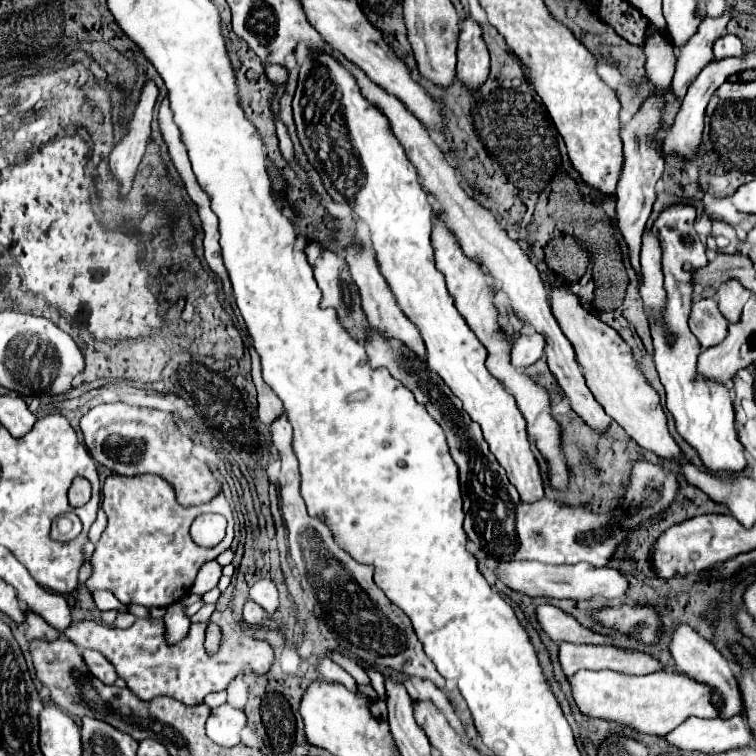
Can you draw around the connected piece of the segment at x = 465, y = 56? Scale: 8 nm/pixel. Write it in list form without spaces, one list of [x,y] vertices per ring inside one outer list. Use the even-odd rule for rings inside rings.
[[[468,17],[462,21],[462,33],[458,41],[458,69],[456,79],[468,89],[476,91],[484,85],[490,71],[488,49],[482,41],[480,25]]]

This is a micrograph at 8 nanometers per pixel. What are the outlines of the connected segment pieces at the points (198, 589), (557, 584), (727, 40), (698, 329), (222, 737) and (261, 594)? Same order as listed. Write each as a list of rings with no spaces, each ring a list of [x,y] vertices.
[[[216,561],[206,563],[204,569],[198,571],[198,577],[196,577],[196,581],[194,581],[194,585],[192,585],[190,591],[196,593],[196,595],[202,595],[202,593],[210,591],[212,587],[216,587],[220,575],[222,575],[222,567]]]
[[[510,561],[502,565],[504,583],[516,591],[522,591],[530,597],[556,597],[556,599],[620,599],[628,591],[628,579],[612,567],[592,567],[588,563],[576,565],[550,565],[538,561]]]
[[[724,35],[714,43],[714,57],[726,59],[726,57],[744,57],[742,43],[736,35]]]
[[[700,299],[692,305],[688,325],[702,349],[708,349],[722,343],[722,339],[726,337],[728,319],[720,315],[718,303],[714,299]]]
[[[224,703],[212,709],[206,721],[206,735],[222,747],[234,747],[240,743],[240,731],[244,729],[244,725],[246,725],[244,711]]]
[[[260,579],[250,589],[250,599],[258,605],[262,605],[268,615],[272,615],[278,609],[278,589],[272,579]]]

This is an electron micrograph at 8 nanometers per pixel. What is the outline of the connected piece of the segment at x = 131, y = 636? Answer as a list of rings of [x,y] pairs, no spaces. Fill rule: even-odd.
[[[218,611],[212,613],[210,621],[192,623],[188,635],[176,645],[166,645],[162,619],[136,619],[128,629],[116,629],[96,621],[80,621],[70,625],[64,631],[64,637],[82,649],[98,649],[116,667],[118,677],[126,681],[128,689],[144,701],[166,695],[184,705],[198,705],[208,693],[224,691],[244,665],[254,673],[266,673],[274,663],[274,649],[266,641],[234,631]],[[208,623],[218,625],[222,631],[220,649],[214,655],[204,649]]]

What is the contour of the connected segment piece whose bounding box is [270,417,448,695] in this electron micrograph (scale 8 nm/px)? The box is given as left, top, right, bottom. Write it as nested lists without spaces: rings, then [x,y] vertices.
[[[276,419],[270,431],[272,443],[282,457],[280,509],[288,529],[288,551],[294,561],[294,567],[300,573],[304,593],[312,601],[314,613],[320,617],[320,621],[326,623],[338,645],[348,649],[352,655],[360,657],[366,663],[376,663],[378,667],[392,667],[412,677],[430,679],[438,689],[448,695],[444,687],[446,681],[438,675],[434,663],[426,659],[422,643],[418,643],[418,637],[410,625],[410,619],[406,619],[406,615],[394,603],[390,603],[390,599],[386,599],[386,595],[374,583],[374,567],[362,563],[354,565],[354,559],[336,545],[330,529],[320,519],[308,515],[304,499],[300,495],[300,473],[292,449],[292,427],[288,419]]]

